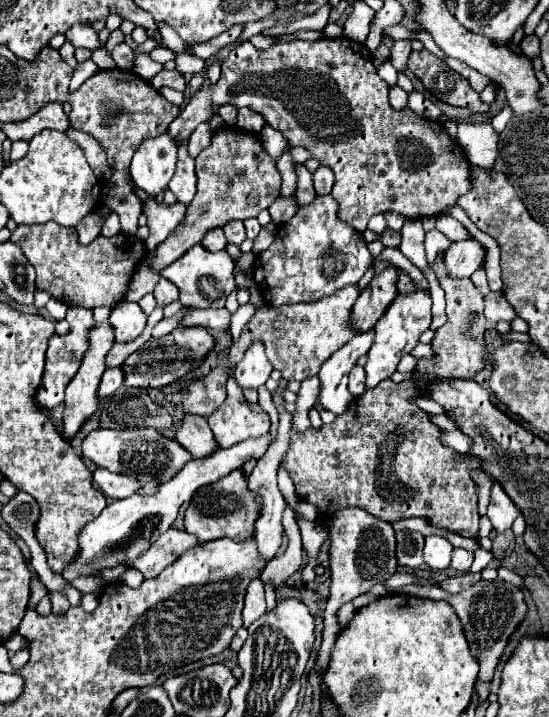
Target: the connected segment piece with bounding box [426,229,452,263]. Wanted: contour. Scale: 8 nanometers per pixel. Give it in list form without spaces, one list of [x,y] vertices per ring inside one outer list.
[[[436,229],[428,231],[426,233],[426,253],[428,253],[428,261],[432,263],[432,257],[436,257],[438,251],[446,251],[450,245],[452,245],[452,241],[446,235],[442,235],[440,231],[436,231]]]

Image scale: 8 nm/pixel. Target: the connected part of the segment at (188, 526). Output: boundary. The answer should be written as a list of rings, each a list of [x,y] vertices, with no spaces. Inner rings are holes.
[[[236,469],[236,471],[228,473],[226,477],[222,477],[220,481],[200,487],[192,495],[186,515],[184,515],[184,529],[188,533],[196,535],[200,543],[206,543],[212,539],[222,539],[222,537],[230,537],[234,541],[244,541],[246,537],[254,535],[254,521],[258,519],[260,507],[262,507],[260,497],[256,493],[248,491],[246,475],[242,473],[242,469]]]

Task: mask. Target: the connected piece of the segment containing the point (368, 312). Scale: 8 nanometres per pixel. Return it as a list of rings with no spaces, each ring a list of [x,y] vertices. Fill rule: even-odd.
[[[390,267],[374,277],[368,289],[360,293],[350,313],[350,325],[356,333],[374,329],[376,321],[384,315],[384,309],[388,309],[396,297],[396,277],[396,269]]]

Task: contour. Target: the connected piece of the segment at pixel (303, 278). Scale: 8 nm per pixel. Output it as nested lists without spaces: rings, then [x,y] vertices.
[[[318,195],[312,205],[298,209],[288,223],[278,227],[274,243],[256,257],[254,281],[264,293],[264,299],[272,307],[280,307],[284,303],[304,303],[306,299],[322,299],[346,285],[356,285],[370,267],[372,267],[372,255],[366,247],[362,233],[340,221],[338,203],[334,201],[332,195],[326,197]]]

